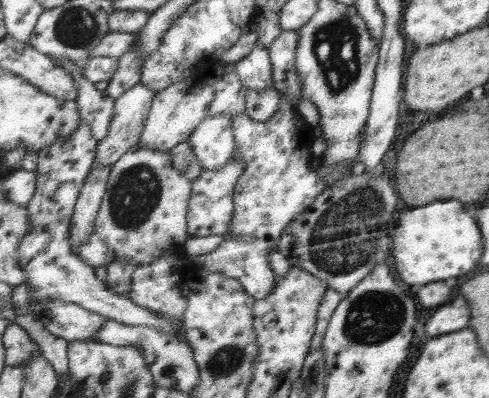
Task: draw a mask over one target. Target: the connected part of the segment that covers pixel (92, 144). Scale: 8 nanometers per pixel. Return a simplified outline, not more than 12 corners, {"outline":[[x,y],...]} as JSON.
{"outline":[[84,121],[40,152],[33,226],[19,248],[39,301],[76,302],[131,326],[185,338],[109,289],[74,252],[73,215],[100,140]]}

